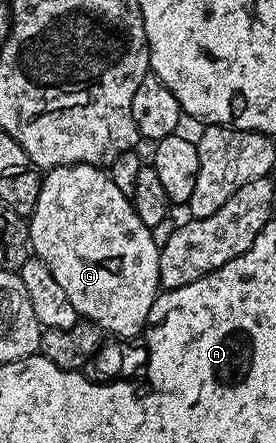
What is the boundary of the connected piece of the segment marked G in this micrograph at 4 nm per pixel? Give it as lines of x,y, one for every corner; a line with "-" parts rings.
76,163
75,165
63,165
62,167
51,167
44,172
39,189
39,202
35,205
35,213
28,219
29,225
29,245
32,254
36,258
42,259
51,269
51,275
55,281
59,281
59,286
63,288
63,293
67,293
67,301
75,305
78,316
82,320
88,321
100,327
102,332
118,339
137,339
144,332
145,325
149,321
151,305
157,299
161,282
159,281
159,253
161,248
158,247
152,230
139,221
139,213
135,213
130,196
111,181
108,170
92,167
86,163

